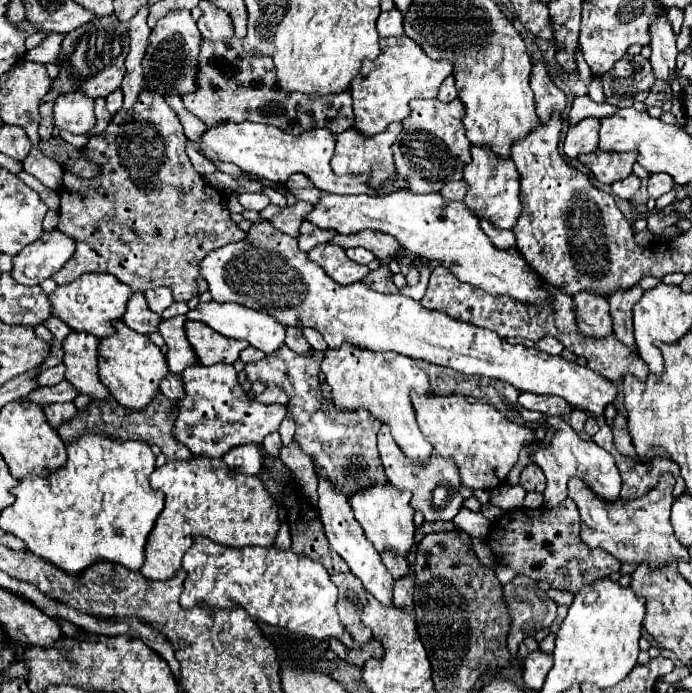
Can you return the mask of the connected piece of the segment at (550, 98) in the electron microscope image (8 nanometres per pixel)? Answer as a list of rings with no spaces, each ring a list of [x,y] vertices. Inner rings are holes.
[[[536,61],[530,75],[530,87],[536,97],[536,115],[542,123],[548,123],[552,113],[562,113],[566,107],[566,95],[550,81],[546,65]]]

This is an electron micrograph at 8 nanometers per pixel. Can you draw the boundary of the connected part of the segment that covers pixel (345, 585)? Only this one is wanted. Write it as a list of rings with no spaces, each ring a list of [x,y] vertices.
[[[352,573],[332,575],[332,581],[338,587],[338,615],[342,625],[350,631],[356,645],[366,645],[372,639],[372,631],[360,621],[360,613],[366,607],[366,589]]]

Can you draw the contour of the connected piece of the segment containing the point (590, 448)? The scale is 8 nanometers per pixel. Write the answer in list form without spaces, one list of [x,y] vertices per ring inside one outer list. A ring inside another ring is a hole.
[[[544,415],[536,423],[526,423],[527,427],[532,430],[536,430],[539,427],[545,429],[556,429],[558,433],[552,437],[550,441],[550,447],[548,449],[542,449],[542,451],[536,451],[532,455],[532,461],[536,465],[540,465],[540,469],[544,471],[546,479],[548,479],[548,485],[544,489],[544,507],[558,507],[564,499],[566,499],[566,485],[572,477],[578,477],[586,483],[588,489],[592,489],[592,493],[596,497],[600,497],[602,501],[618,501],[620,499],[620,489],[622,489],[622,479],[620,479],[620,473],[618,473],[618,467],[614,463],[614,457],[604,451],[602,447],[598,447],[596,443],[592,441],[582,441],[578,437],[578,433],[562,419],[562,417],[550,417],[550,415]]]

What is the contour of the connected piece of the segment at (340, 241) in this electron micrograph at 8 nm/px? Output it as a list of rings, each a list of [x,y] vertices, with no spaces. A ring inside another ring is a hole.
[[[368,229],[358,231],[354,235],[334,235],[332,243],[340,245],[344,249],[360,245],[360,247],[372,251],[376,255],[376,259],[392,257],[392,255],[396,255],[396,251],[406,255],[406,251],[400,247],[400,243],[396,243],[396,239],[392,239],[392,235],[384,235],[380,231],[368,231]]]

